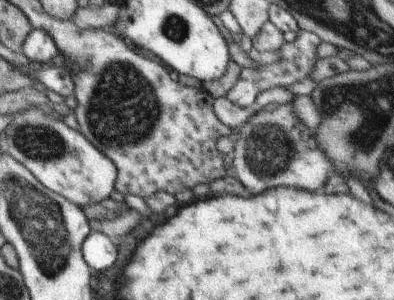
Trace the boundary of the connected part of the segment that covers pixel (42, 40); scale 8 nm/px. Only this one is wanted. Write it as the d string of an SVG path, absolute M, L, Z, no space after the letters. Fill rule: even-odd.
M33 29L24 40L21 53L26 63L49 66L57 61L59 49L44 30Z

